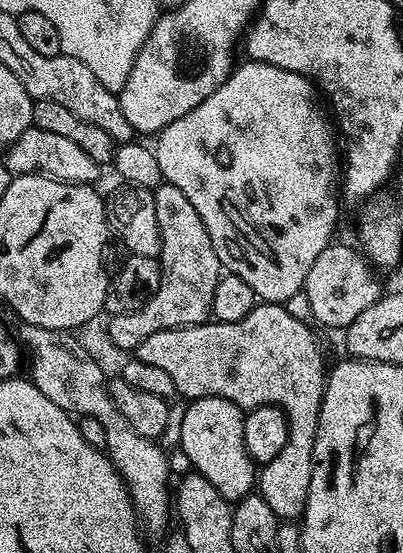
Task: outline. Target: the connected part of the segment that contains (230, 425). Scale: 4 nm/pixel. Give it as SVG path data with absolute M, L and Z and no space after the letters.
M198 397L190 400L188 405L189 413L193 416L193 447L191 446L189 454L192 468L201 473L203 479L207 479L207 483L211 483L211 487L215 487L215 491L219 491L219 495L223 495L230 503L236 503L241 498L249 496L254 492L259 469L251 459L251 455L247 455L247 447L243 443L245 426L243 410L222 397Z

